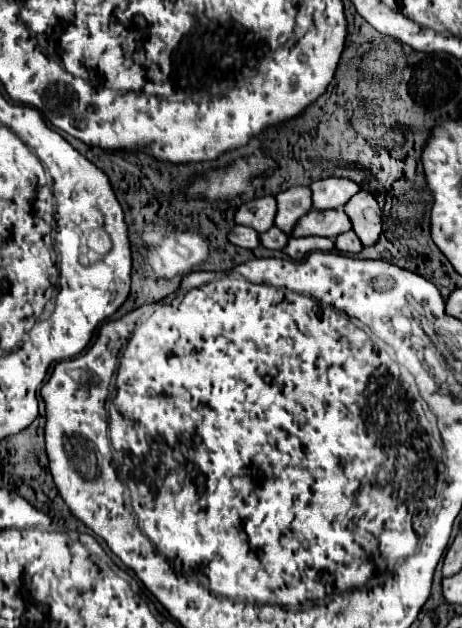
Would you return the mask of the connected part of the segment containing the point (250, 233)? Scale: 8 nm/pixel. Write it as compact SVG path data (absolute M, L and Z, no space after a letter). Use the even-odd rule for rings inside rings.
M233 226L231 232L227 234L227 240L239 248L249 248L249 250L259 246L259 234L247 226Z

